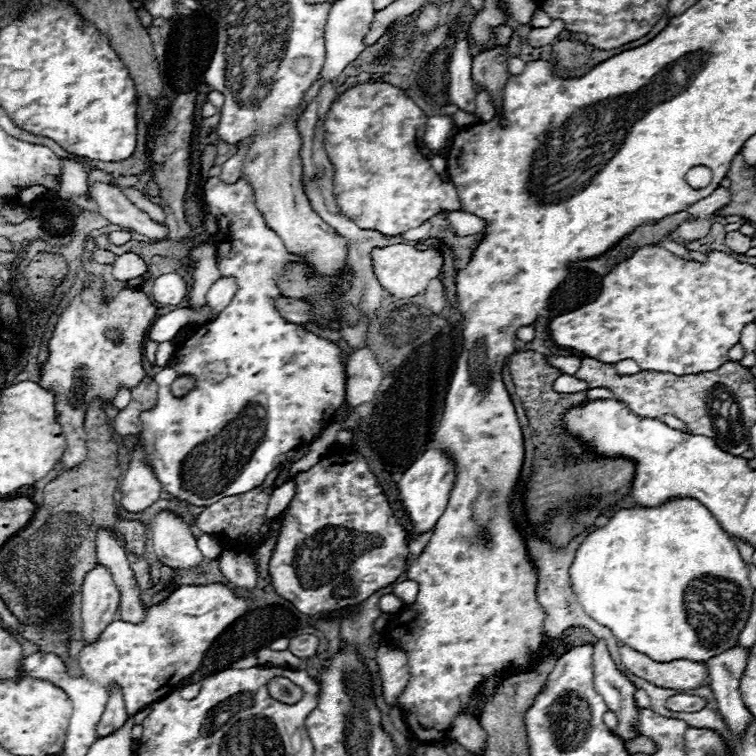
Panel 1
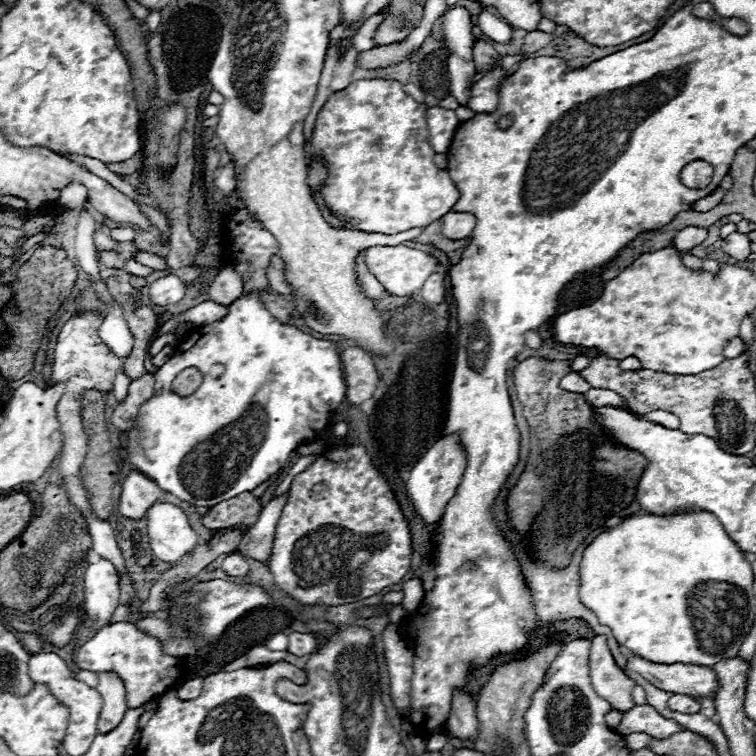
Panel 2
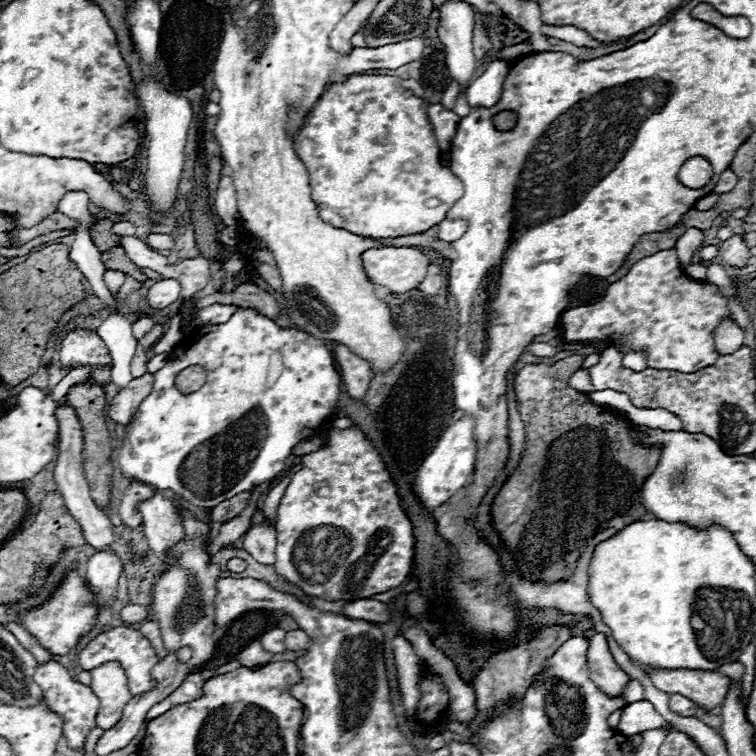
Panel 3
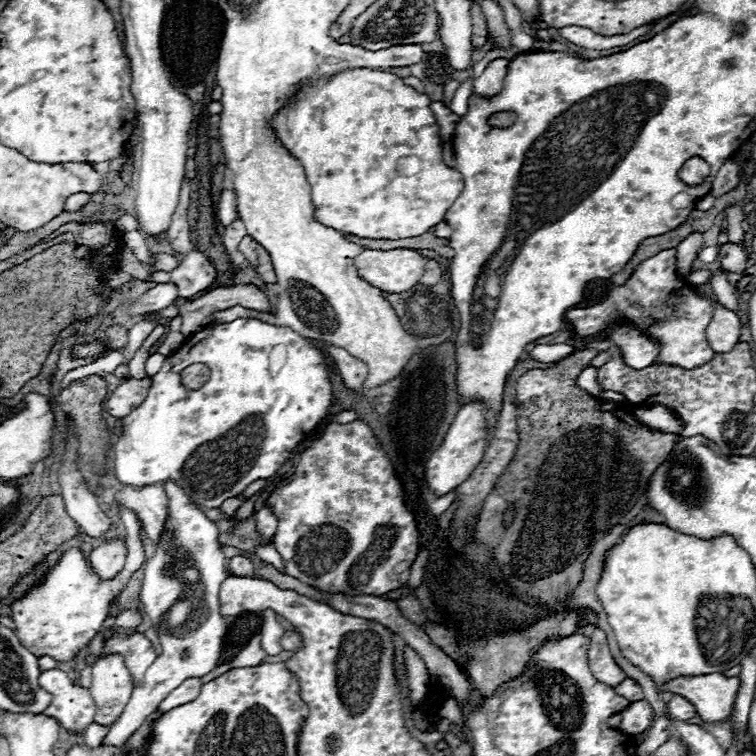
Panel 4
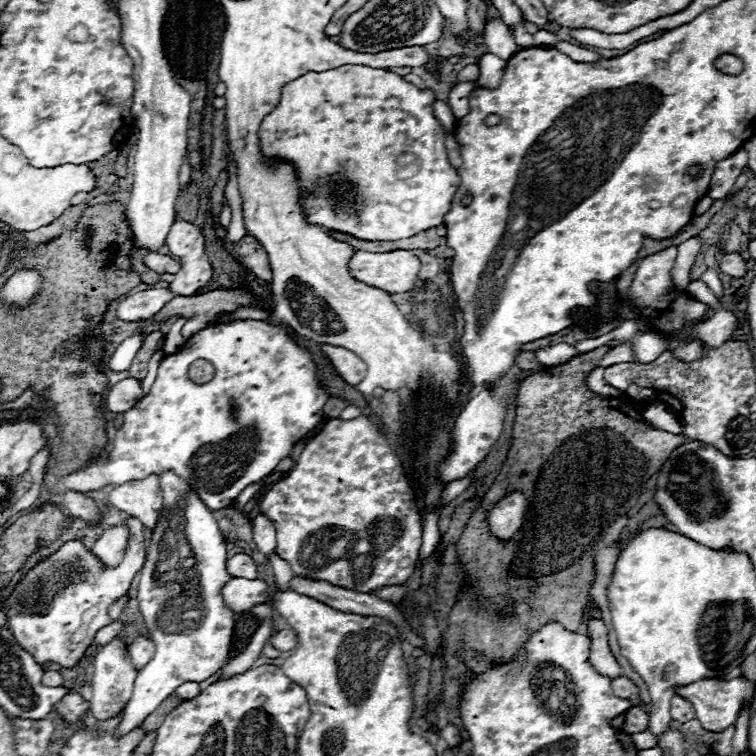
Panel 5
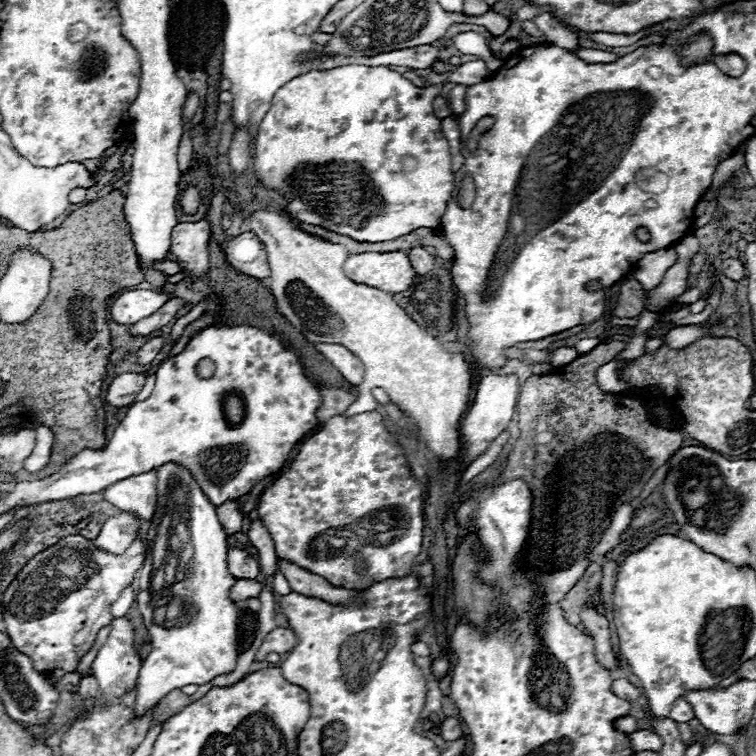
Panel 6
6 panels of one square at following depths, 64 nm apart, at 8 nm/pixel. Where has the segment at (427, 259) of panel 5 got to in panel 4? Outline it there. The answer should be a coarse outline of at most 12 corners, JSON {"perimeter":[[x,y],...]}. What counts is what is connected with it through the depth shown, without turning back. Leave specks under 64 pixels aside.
{"perimeter":[[428,260],[420,284],[432,288],[442,278],[440,264]]}

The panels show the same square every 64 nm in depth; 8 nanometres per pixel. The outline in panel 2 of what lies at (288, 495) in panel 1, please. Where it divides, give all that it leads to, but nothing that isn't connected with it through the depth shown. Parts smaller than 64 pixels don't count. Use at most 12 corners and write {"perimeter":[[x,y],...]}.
{"perimeter":[[286,496],[272,498],[238,550],[260,562],[270,558]]}

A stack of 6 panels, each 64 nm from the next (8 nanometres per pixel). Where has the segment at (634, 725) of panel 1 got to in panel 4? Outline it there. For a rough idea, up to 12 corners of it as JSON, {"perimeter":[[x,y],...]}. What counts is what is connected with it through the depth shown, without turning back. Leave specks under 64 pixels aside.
{"perimeter":[[606,634],[590,636],[592,676],[610,688],[626,680],[612,660]]}

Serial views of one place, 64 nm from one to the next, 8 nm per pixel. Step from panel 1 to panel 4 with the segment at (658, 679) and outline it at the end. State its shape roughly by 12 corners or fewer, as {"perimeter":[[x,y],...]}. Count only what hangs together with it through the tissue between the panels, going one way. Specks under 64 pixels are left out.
{"perimeter":[[678,676],[664,684],[706,722],[726,720],[740,680]]}

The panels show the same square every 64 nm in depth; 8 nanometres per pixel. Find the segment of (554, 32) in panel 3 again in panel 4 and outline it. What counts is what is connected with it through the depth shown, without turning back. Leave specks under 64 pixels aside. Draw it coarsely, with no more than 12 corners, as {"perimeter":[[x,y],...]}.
{"perimeter":[[580,26],[558,28],[558,34],[582,48],[606,50],[646,34],[640,26],[622,36],[598,36]]}

